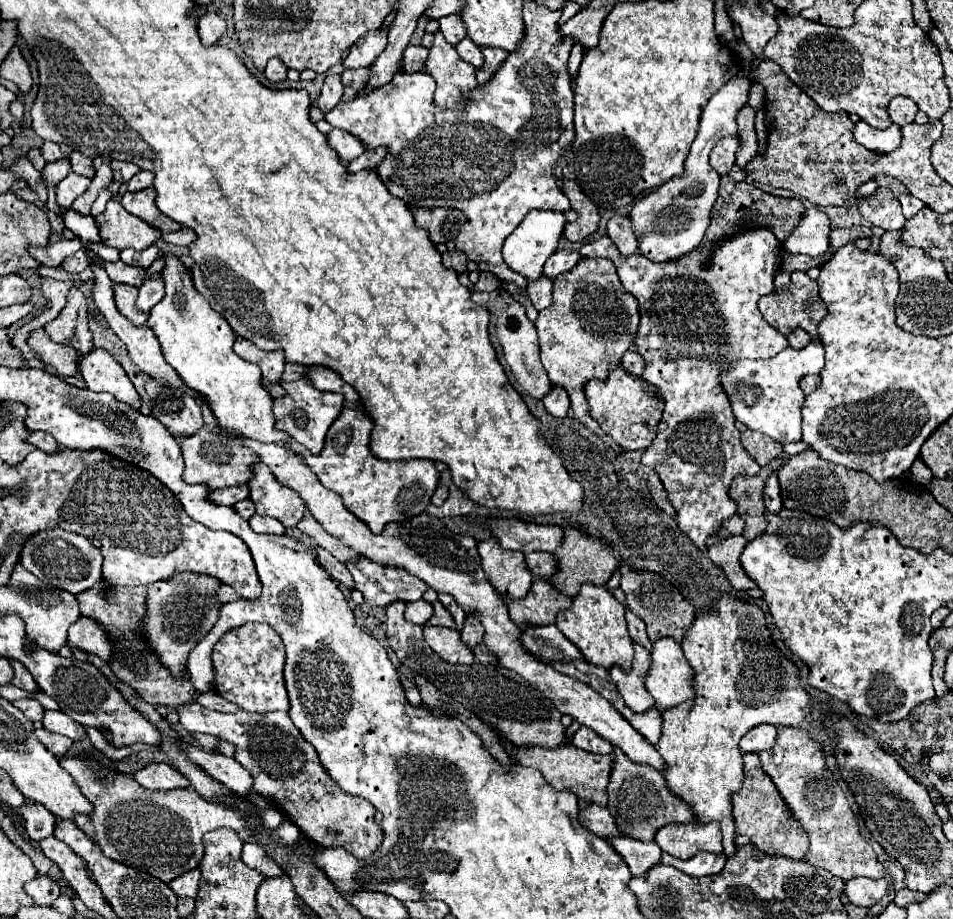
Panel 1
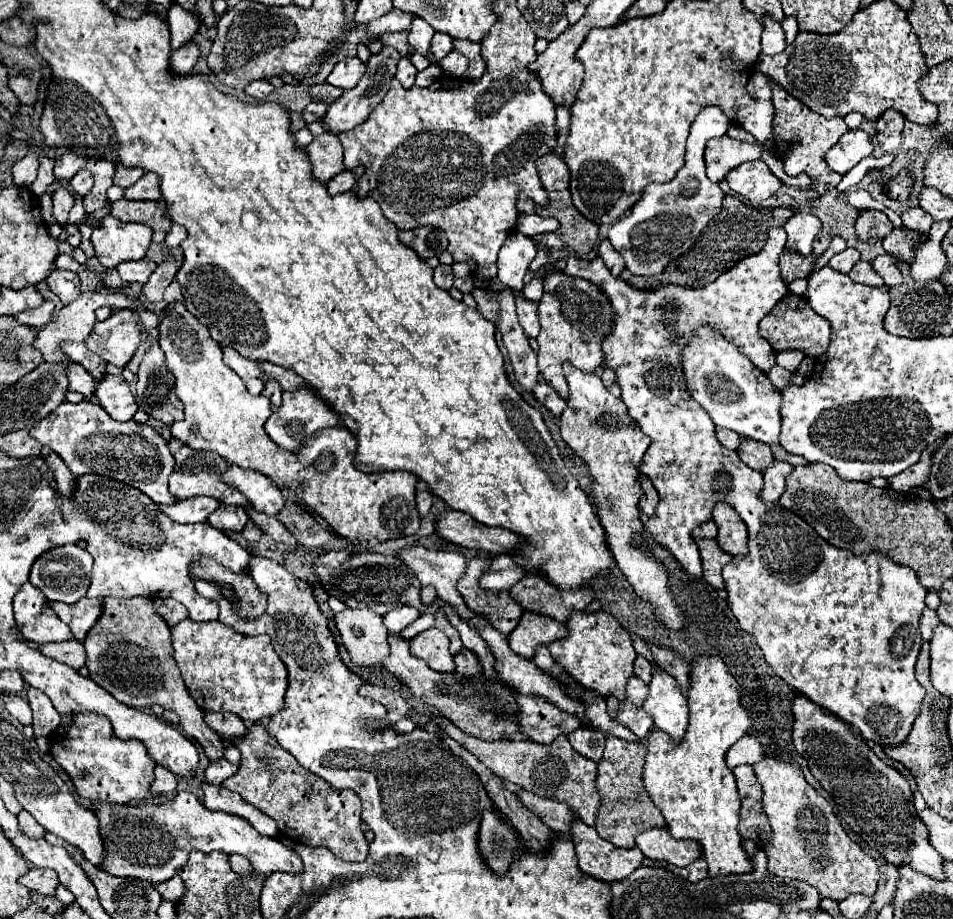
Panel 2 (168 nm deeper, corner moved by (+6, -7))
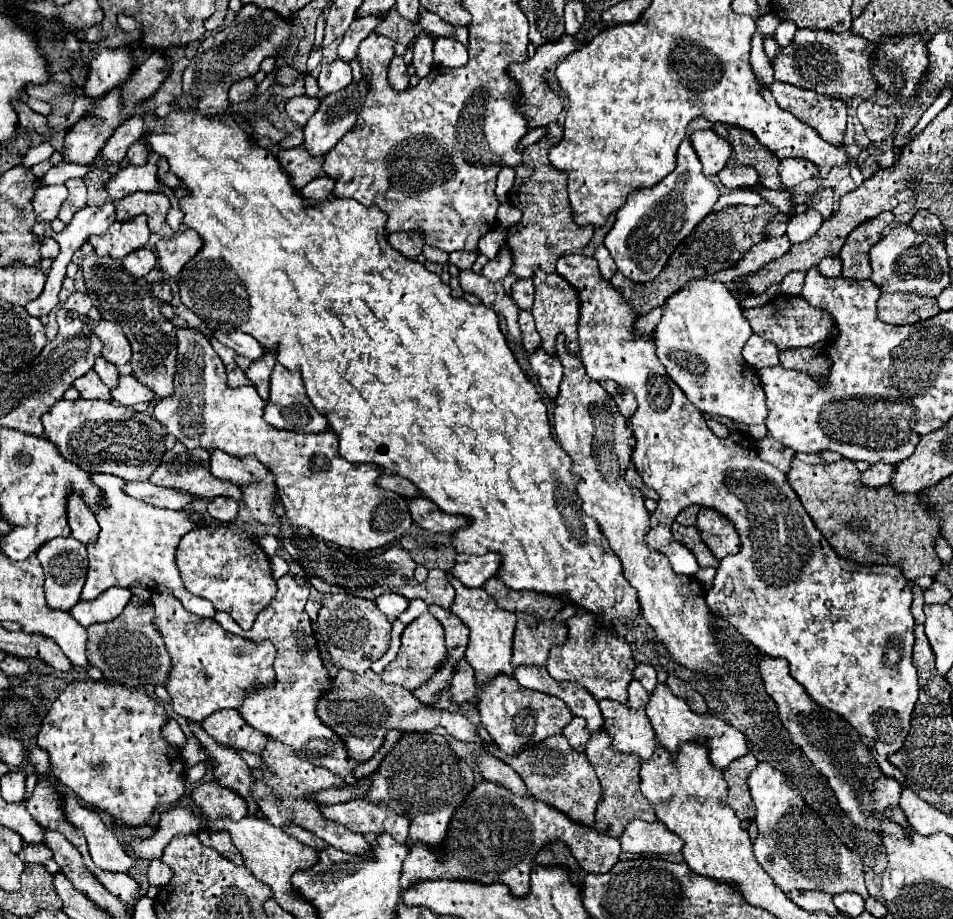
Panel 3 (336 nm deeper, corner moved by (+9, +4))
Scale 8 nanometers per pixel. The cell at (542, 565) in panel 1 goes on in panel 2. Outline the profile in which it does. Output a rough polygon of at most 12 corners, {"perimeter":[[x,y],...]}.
{"perimeter":[[509,555],[491,557],[481,589],[509,589],[525,571]]}

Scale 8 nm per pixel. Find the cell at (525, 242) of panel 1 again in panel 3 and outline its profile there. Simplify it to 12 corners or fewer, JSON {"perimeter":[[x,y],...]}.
{"perimeter":[[508,246],[484,266],[488,280],[506,278],[514,258]]}

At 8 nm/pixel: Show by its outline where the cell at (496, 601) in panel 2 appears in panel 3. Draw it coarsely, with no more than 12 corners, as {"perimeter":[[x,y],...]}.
{"perimeter":[[462,586],[452,612],[470,628],[466,660],[476,684],[514,674],[516,614],[486,590]]}

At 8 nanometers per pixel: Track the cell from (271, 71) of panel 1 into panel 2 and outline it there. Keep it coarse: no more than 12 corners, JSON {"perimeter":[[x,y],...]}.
{"perimeter":[[267,79],[253,81],[245,87],[245,95],[265,99],[273,91]]}

